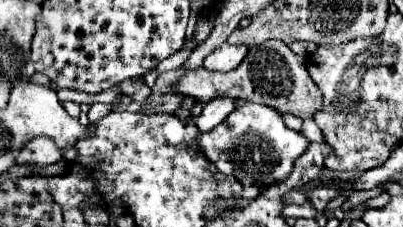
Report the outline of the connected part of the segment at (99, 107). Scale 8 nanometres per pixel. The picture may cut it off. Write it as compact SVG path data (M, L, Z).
M95 103L89 109L89 121L97 123L99 119L103 119L105 115L109 115L113 111L113 105L105 105L105 103Z

